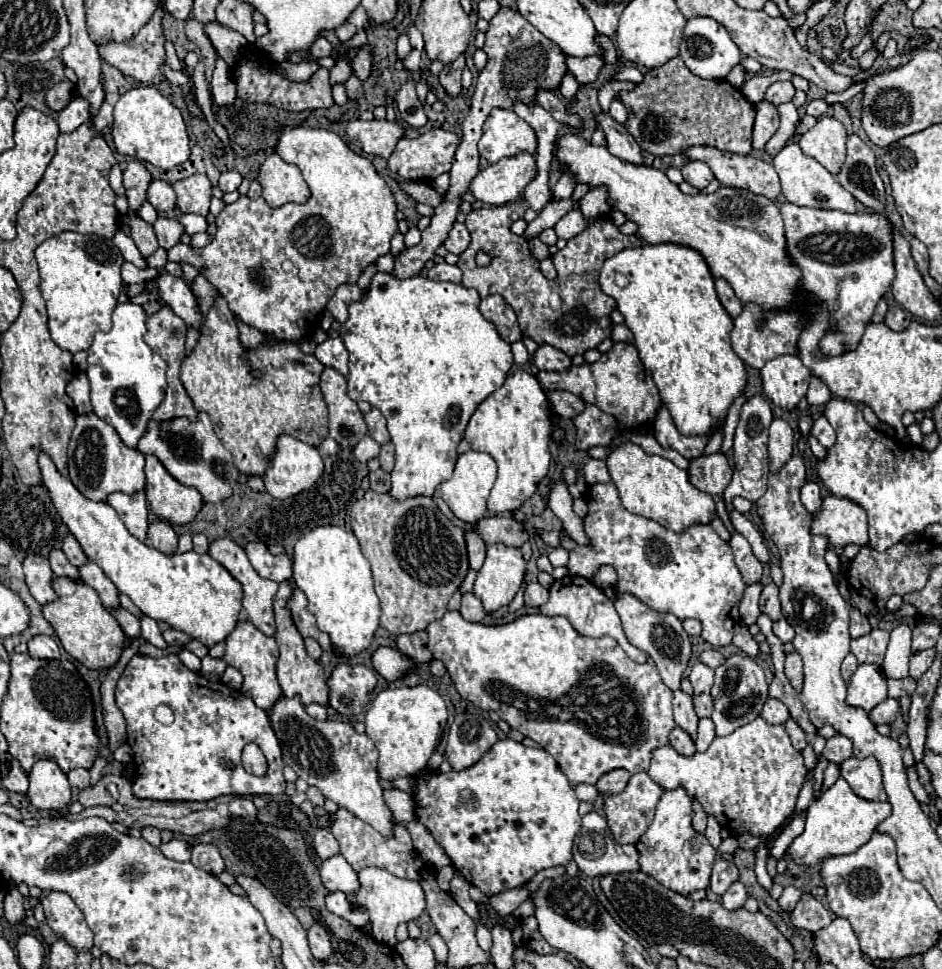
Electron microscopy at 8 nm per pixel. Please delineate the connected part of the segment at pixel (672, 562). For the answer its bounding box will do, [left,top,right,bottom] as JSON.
[562,484,746,648]

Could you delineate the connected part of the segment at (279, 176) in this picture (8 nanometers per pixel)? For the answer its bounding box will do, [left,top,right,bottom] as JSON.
[258,152,310,208]

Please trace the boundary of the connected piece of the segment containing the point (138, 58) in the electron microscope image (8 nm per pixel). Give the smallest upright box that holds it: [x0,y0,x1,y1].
[98,8,164,84]

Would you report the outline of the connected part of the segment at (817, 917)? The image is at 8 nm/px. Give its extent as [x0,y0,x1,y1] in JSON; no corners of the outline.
[790,894,834,932]

